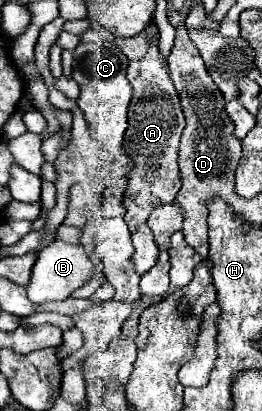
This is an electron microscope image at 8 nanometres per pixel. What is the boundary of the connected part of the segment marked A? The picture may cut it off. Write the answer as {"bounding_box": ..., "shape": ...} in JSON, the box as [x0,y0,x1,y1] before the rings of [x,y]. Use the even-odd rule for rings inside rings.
{"bounding_box":[124,38,186,232],"shape":[[[148,38],[150,48],[142,60],[130,62],[128,82],[132,84],[132,100],[128,108],[128,130],[124,134],[124,150],[130,156],[134,168],[128,172],[128,188],[124,192],[124,220],[134,232],[142,226],[154,206],[168,204],[178,194],[182,180],[178,172],[178,144],[186,126],[180,108],[178,92],[168,76],[166,62],[158,52],[158,38]]]}

